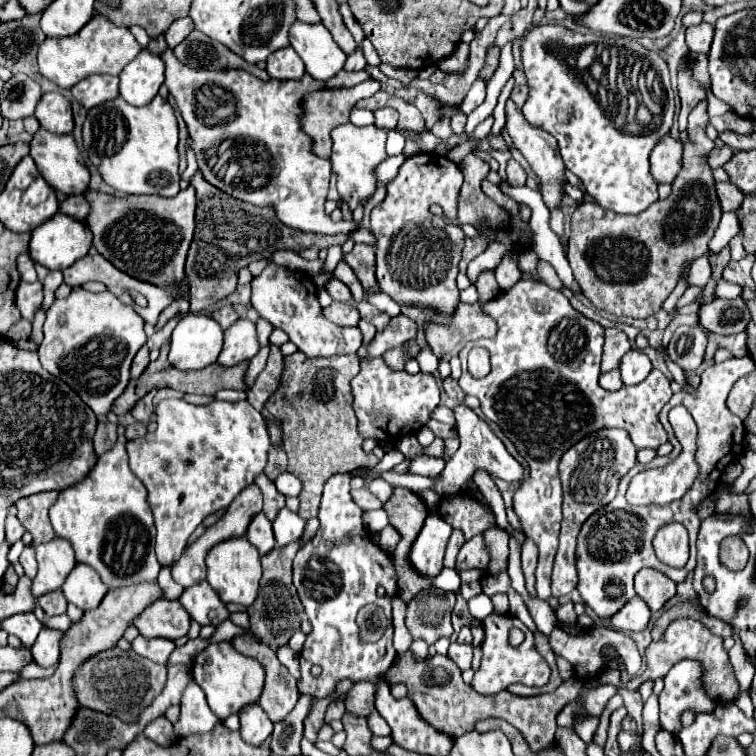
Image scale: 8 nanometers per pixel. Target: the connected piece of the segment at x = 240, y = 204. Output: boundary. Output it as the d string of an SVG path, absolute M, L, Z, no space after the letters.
M197 169L197 173L189 181L197 191L197 213L195 213L195 237L187 255L185 263L185 275L191 283L189 291L189 303L191 311L207 311L217 301L231 295L237 287L237 273L239 269L247 267L251 261L261 261L273 255L273 251L279 249L307 249L307 247L329 247L329 245L343 245L348 235L339 233L336 235L320 235L315 233L303 233L295 231L287 225L283 225L271 207L257 207L249 205L245 201L239 201L223 191L219 191L215 185L207 183Z

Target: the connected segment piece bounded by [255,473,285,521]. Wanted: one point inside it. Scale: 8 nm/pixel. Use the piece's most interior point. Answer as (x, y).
(273, 500)

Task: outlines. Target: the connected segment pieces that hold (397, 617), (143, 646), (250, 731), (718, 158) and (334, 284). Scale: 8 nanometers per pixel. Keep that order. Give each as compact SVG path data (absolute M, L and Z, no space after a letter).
M395 595L391 599L391 605L393 605L393 646L397 654L401 654L410 649L413 641L405 627L405 601L399 595Z
M137 637L133 643L131 643L131 649L137 653L137 655L143 655L151 661L157 661L157 663L167 663L167 657L169 653L175 649L175 643L171 639L145 639L145 637Z
M257 703L243 707L239 711L239 721L241 721L241 729L239 729L241 737L249 745L261 745L273 731L273 723Z
M723 145L723 147L715 147L715 149L711 151L711 155L709 155L709 163L711 163L711 167L713 167L713 169L723 167L723 165L731 159L733 153L735 153L735 151L733 151L731 147L727 147L727 145Z
M331 279L331 283L327 285L327 291L333 297L333 301L351 301L351 291L339 279Z

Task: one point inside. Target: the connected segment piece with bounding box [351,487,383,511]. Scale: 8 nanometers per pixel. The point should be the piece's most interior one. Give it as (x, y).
(362, 497)

